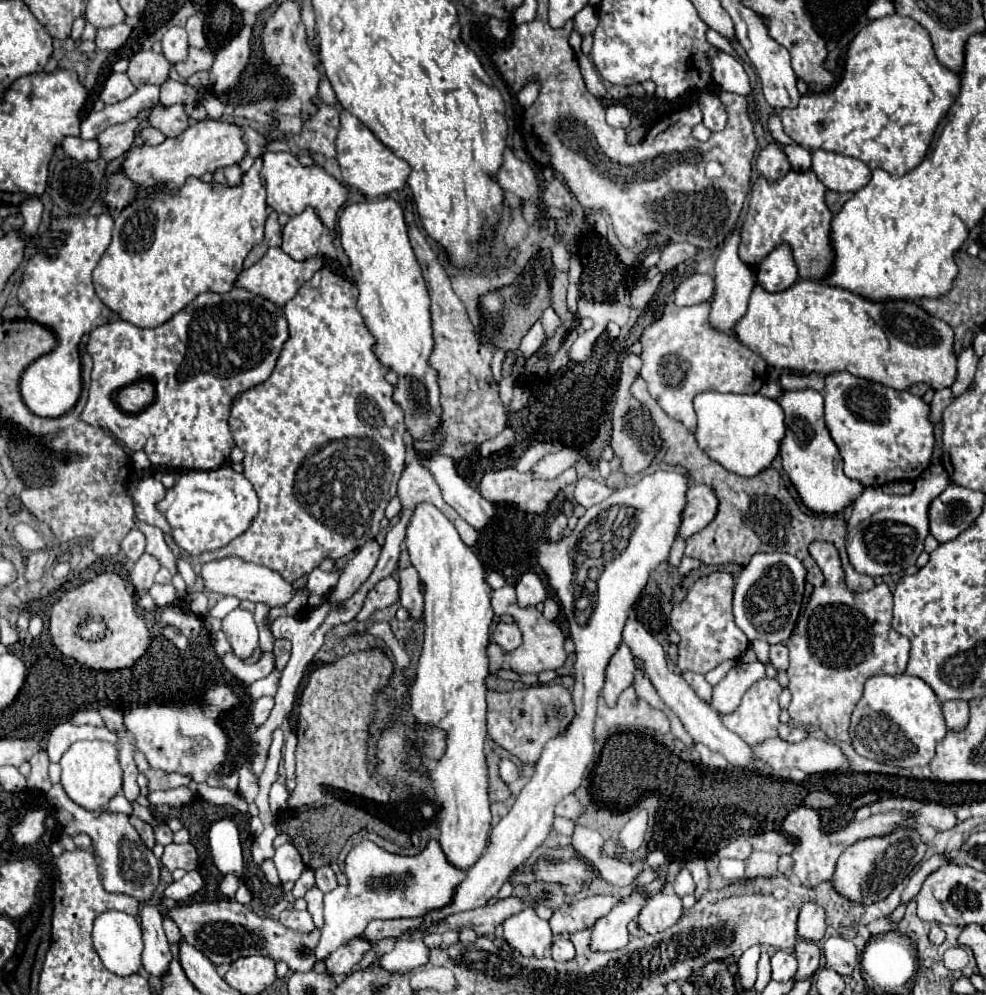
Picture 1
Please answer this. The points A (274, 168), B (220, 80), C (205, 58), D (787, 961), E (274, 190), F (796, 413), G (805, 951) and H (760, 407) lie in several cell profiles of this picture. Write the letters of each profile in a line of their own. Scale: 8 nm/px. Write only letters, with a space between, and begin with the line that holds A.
A E
B
C
D
F
G
H

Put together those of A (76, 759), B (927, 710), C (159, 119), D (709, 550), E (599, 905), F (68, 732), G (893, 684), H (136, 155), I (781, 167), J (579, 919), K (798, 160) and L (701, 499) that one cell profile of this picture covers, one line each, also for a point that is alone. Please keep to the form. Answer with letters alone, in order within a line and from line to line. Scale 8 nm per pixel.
A
B G
C
D
E J
F
H
I
K
L

